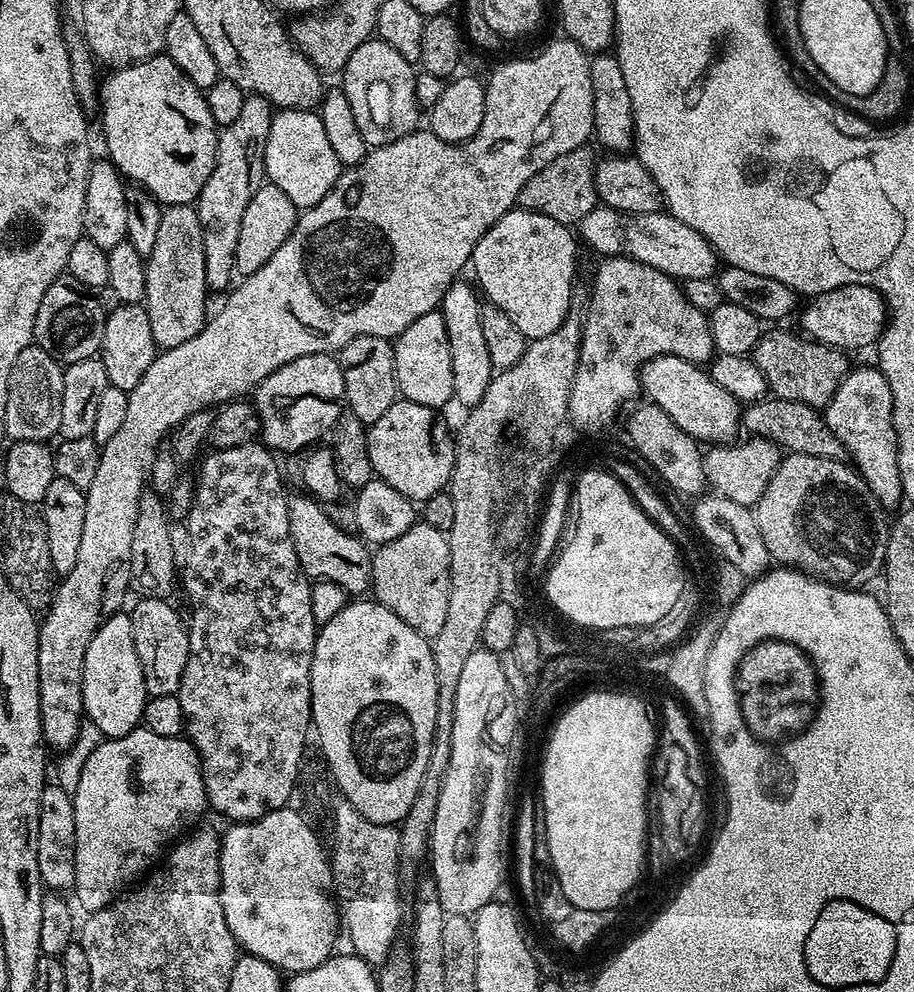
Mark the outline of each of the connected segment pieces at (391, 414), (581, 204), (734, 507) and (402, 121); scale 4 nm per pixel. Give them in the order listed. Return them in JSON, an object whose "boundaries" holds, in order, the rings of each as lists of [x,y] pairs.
{"boundaries":[[[[400,398],[390,406],[390,410],[386,410],[386,414],[382,414],[382,418],[378,418],[378,422],[374,422],[367,429],[368,454],[373,473],[390,486],[394,486],[394,490],[398,490],[398,494],[402,494],[407,500],[423,502],[447,489],[448,480],[454,470],[456,442],[453,429],[448,429],[447,422],[440,415],[435,408],[418,406]]],[[[585,146],[578,150],[570,150],[570,154],[562,154],[562,158],[554,158],[550,166],[538,170],[526,186],[520,191],[519,207],[529,208],[531,212],[546,214],[546,218],[554,218],[554,222],[562,222],[569,226],[579,225],[590,210],[598,207],[596,194],[596,166],[598,156]]],[[[717,493],[697,497],[691,507],[693,525],[724,556],[723,561],[734,565],[746,578],[763,575],[770,566],[771,556],[758,530],[755,513],[744,504],[732,502]]],[[[370,38],[350,54],[342,73],[342,87],[350,98],[350,110],[354,110],[354,122],[362,138],[372,148],[392,144],[398,138],[417,131],[422,112],[416,95],[418,72],[413,61],[402,58],[394,46],[379,38]]]]}

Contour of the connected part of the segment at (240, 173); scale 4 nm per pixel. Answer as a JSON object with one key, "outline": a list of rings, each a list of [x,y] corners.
{"outline":[[[245,95],[238,119],[230,122],[230,126],[219,129],[214,170],[210,170],[206,186],[202,186],[200,195],[194,201],[198,222],[202,222],[202,246],[206,246],[206,282],[213,293],[227,293],[233,283],[238,233],[242,231],[242,214],[246,214],[250,198],[254,198],[254,194],[266,180],[264,155],[273,115],[273,106],[263,97]]]}

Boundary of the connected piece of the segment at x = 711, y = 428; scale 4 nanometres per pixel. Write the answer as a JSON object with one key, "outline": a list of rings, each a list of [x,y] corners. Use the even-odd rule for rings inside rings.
{"outline":[[[659,356],[641,368],[640,386],[643,395],[651,403],[666,410],[666,414],[674,418],[678,427],[686,430],[686,434],[698,442],[708,446],[726,444],[735,441],[738,436],[736,431],[741,431],[740,401],[734,398],[734,394],[726,394],[726,390],[714,382],[711,371],[705,370],[701,365],[691,364],[677,356]]]}

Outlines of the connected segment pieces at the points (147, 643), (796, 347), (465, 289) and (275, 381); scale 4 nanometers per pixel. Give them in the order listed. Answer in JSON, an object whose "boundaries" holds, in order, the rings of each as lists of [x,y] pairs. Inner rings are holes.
{"boundaries":[[[[146,596],[137,601],[137,604],[130,608],[134,650],[138,650],[138,662],[142,662],[142,674],[148,695],[177,695],[188,661],[188,630],[185,621],[180,621],[179,614],[168,605],[167,599]]],[[[765,331],[750,355],[758,370],[762,370],[773,397],[808,404],[817,410],[824,409],[832,401],[832,395],[850,370],[850,363],[844,357],[847,355],[841,349],[831,348],[803,334],[795,336],[792,332]]],[[[457,278],[447,288],[439,307],[446,327],[447,342],[450,345],[450,367],[454,369],[452,399],[457,405],[460,403],[461,409],[464,410],[482,402],[482,394],[486,394],[486,386],[490,386],[494,375],[490,362],[490,349],[486,347],[486,337],[482,331],[482,300],[477,289],[469,284],[464,281],[464,278]]],[[[327,352],[294,358],[294,362],[286,362],[286,366],[267,376],[254,389],[255,396],[258,432],[261,437],[264,435],[263,443],[277,453],[307,449],[317,443],[315,440],[323,432],[331,433],[341,414],[345,398],[340,361]]]]}

